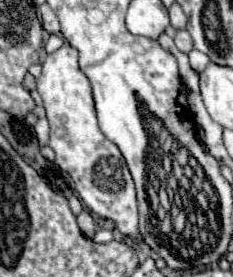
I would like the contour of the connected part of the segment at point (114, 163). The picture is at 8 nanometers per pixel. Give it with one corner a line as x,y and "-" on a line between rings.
67,42
53,54
47,54
45,62
43,62
43,72
37,78
37,92
43,98
45,110
47,110
47,120
51,126
51,142
49,146
55,152
55,164
67,172
73,182
75,182
75,190
83,200
83,206
97,214
99,218
109,218
115,220
117,230
137,242
141,242
141,234
137,228
137,200
135,200
135,186
133,186
133,178
129,174
129,168
125,164
123,154
119,152
119,148
107,140
97,124
97,116
95,116
95,108
93,108
93,96
91,96
91,84
87,80
87,76
79,70
77,64
77,50
73,46
69,46

